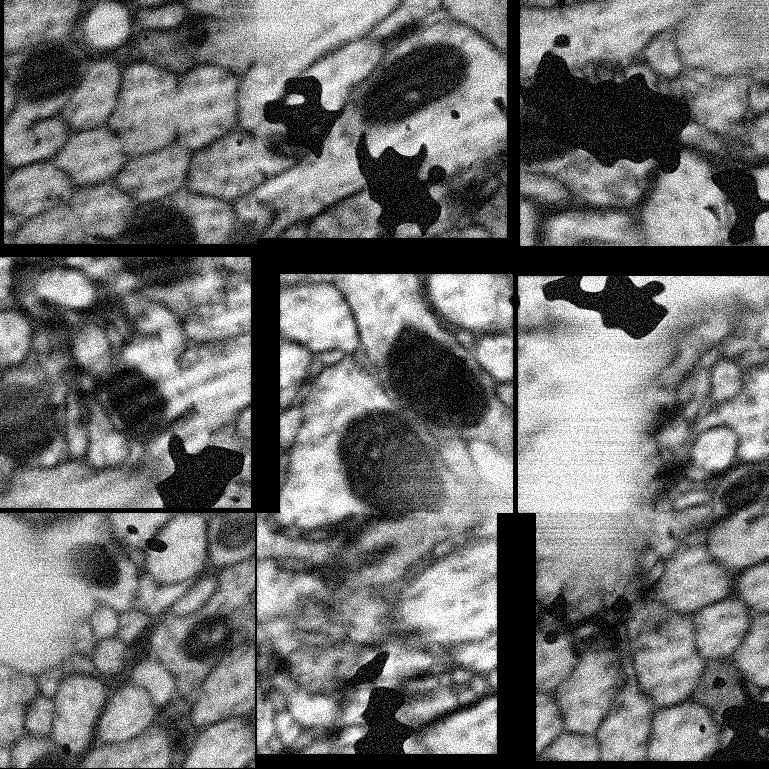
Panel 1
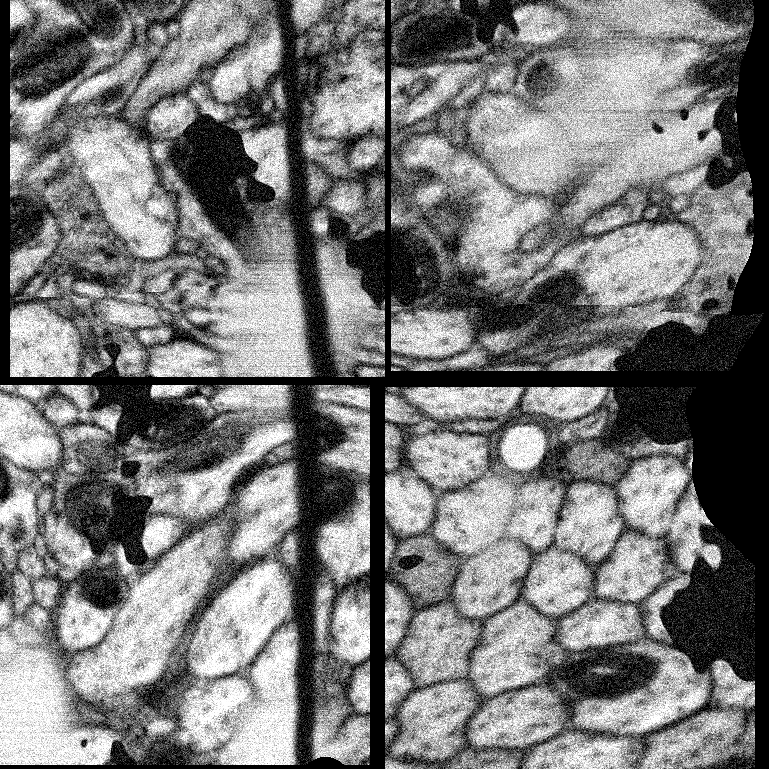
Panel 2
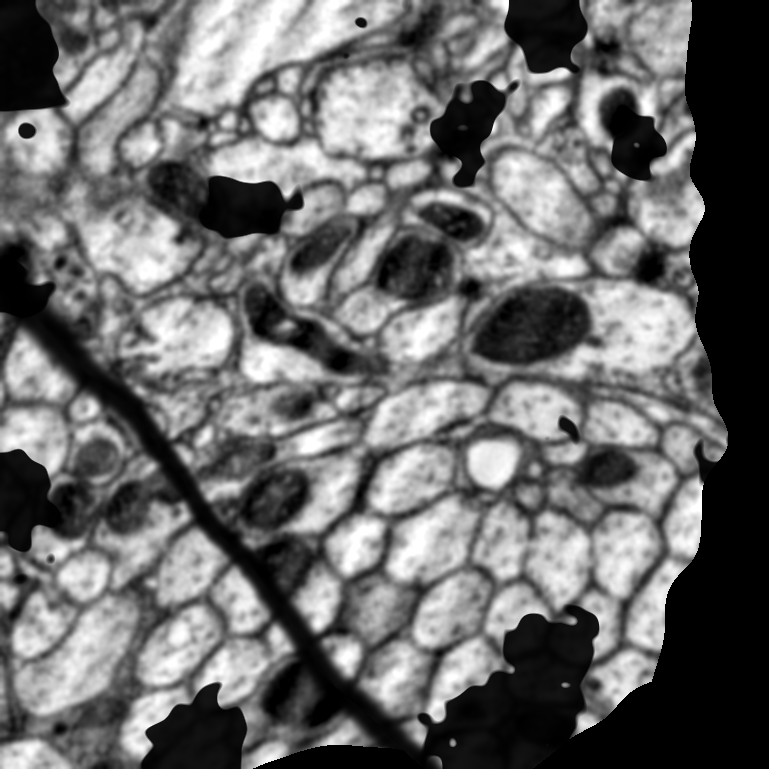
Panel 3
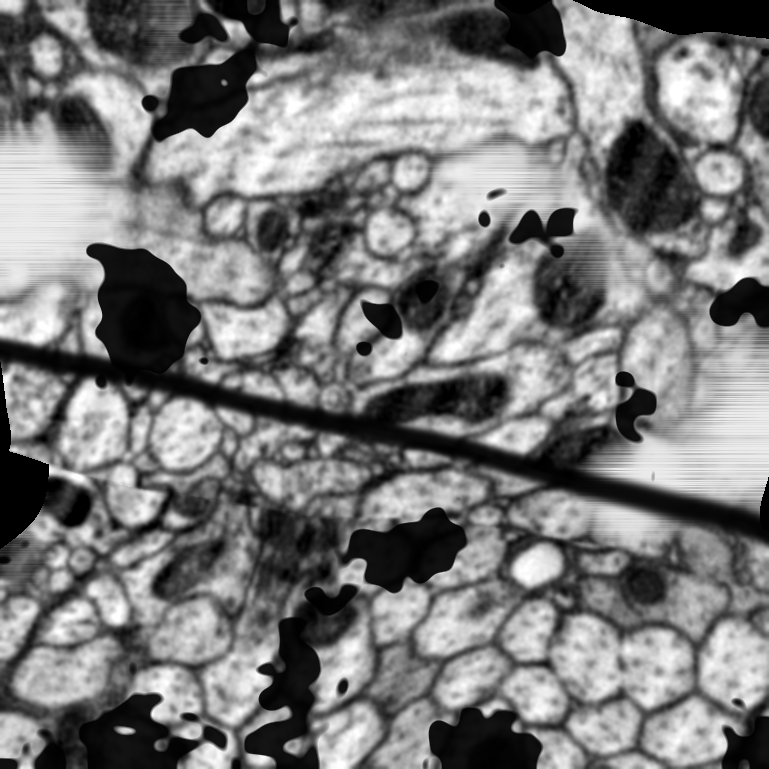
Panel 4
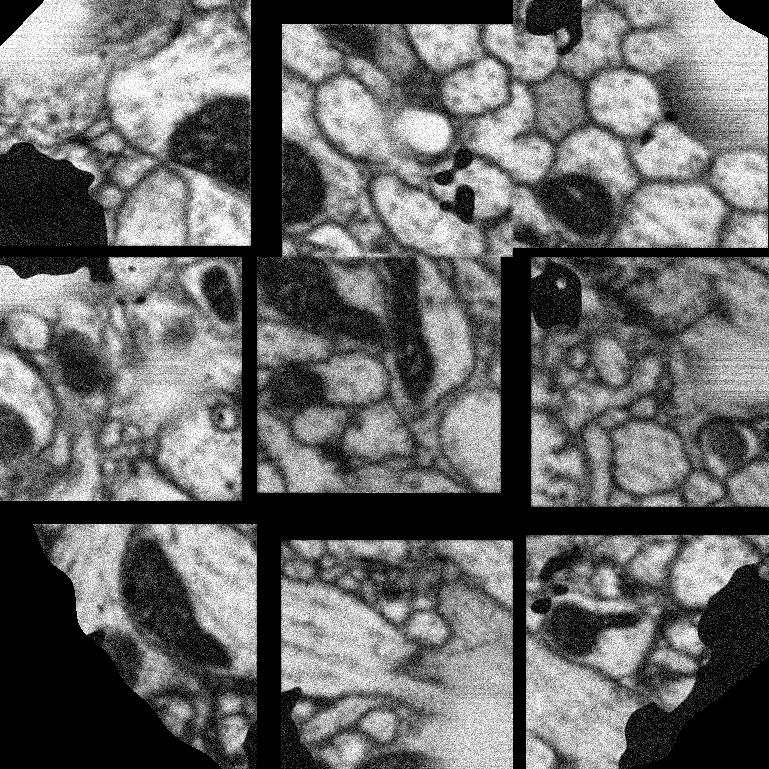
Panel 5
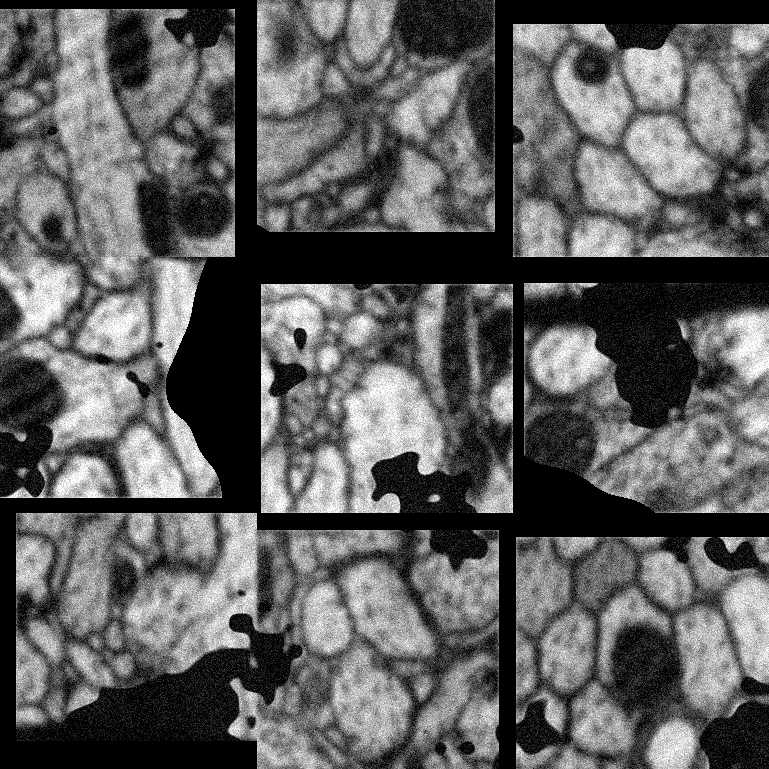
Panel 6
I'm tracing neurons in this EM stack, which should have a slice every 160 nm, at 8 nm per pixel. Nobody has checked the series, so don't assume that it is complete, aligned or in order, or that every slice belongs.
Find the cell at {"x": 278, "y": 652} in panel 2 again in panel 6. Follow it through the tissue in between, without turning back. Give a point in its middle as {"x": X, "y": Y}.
{"x": 589, "y": 88}

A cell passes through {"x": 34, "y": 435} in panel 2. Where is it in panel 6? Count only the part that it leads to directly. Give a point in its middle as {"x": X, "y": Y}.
{"x": 327, "y": 624}

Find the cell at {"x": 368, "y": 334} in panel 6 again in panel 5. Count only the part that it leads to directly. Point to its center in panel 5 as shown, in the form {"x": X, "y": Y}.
{"x": 598, "y": 451}

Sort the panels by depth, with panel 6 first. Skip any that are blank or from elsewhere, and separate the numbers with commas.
6, 1, 4, 5, 3, 2

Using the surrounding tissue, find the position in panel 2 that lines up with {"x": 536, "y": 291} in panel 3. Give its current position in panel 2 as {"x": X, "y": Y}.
{"x": 542, "y": 271}

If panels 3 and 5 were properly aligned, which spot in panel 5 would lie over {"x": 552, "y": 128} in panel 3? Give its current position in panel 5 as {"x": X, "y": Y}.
{"x": 86, "y": 297}

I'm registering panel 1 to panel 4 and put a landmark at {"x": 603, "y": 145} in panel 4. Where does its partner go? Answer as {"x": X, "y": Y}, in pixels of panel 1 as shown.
{"x": 376, "y": 344}

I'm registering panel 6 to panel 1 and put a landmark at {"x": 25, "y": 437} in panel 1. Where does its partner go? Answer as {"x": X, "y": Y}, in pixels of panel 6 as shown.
{"x": 215, "y": 99}

